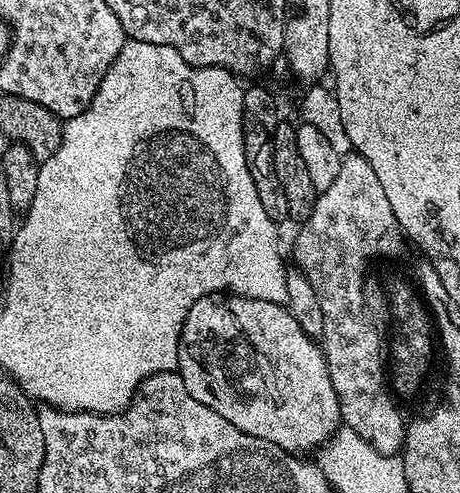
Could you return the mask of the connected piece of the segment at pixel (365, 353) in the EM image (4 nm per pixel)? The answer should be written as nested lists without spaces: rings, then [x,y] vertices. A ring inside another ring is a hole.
[[[358,153],[343,155],[341,173],[337,173],[333,185],[329,189],[318,192],[313,213],[302,220],[299,236],[295,239],[295,263],[298,270],[309,277],[309,284],[317,293],[324,313],[324,334],[321,338],[323,354],[327,356],[327,366],[331,368],[331,380],[339,398],[339,413],[342,422],[352,427],[359,436],[373,449],[383,455],[399,455],[404,445],[403,439],[407,436],[407,423],[401,412],[395,408],[396,400],[389,390],[389,383],[383,380],[385,375],[385,359],[379,354],[384,354],[385,347],[375,343],[379,335],[367,316],[367,295],[363,292],[363,278],[367,275],[367,266],[371,259],[383,259],[386,255],[395,255],[403,247],[405,236],[399,226],[397,217],[393,213],[393,205],[389,205],[389,197],[385,197],[385,189],[381,181],[377,181],[377,173],[373,173],[373,165],[364,155]]]

